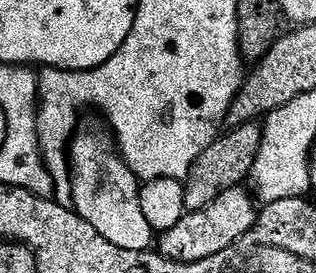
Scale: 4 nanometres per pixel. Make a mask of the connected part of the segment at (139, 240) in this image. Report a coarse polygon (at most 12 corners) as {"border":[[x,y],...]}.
{"border":[[77,132],[71,208],[122,251],[148,251],[141,182],[111,132]]}

